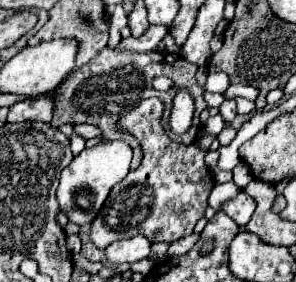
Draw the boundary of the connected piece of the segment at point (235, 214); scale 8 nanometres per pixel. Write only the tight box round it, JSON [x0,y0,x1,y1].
[223,190,257,226]

